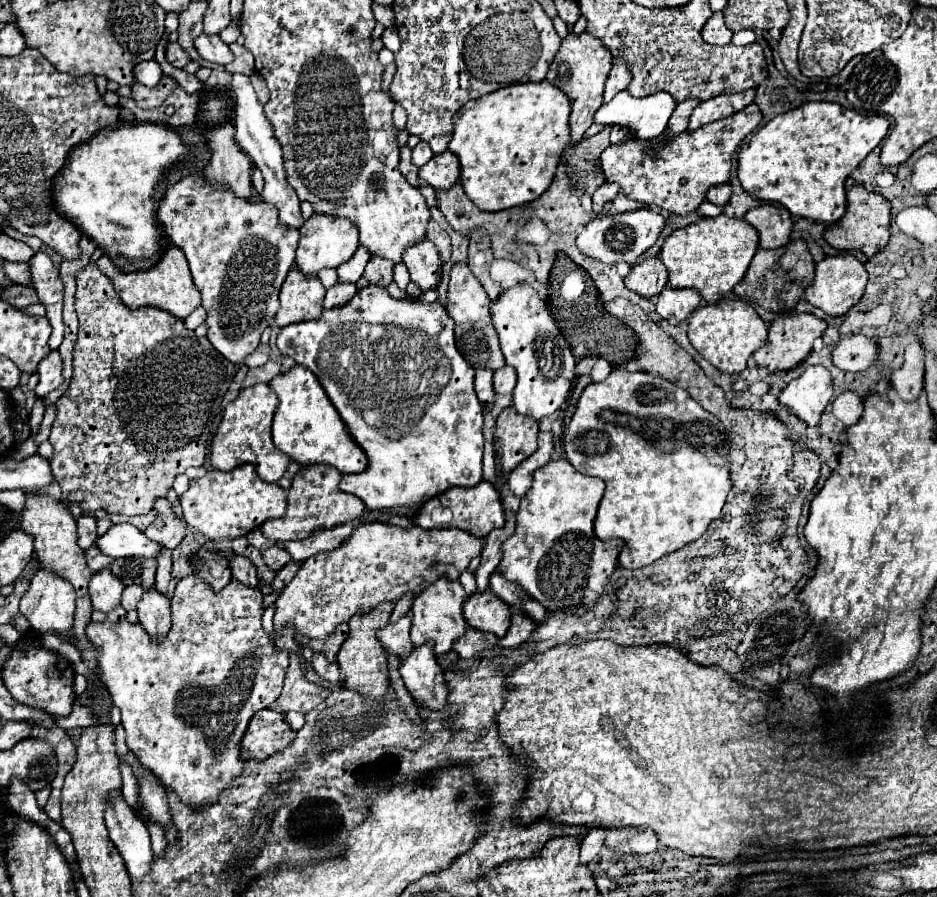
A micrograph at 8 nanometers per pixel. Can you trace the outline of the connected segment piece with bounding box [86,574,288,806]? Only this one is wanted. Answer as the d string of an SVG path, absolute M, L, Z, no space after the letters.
M198 574L182 578L172 596L172 628L164 642L152 640L140 622L132 624L122 620L114 624L106 620L102 624L90 622L86 628L88 642L98 650L100 680L106 684L114 706L122 712L128 748L142 766L152 770L164 786L172 788L182 802L190 806L214 804L220 790L240 776L244 765L239 751L242 732L252 714L276 702L284 682L288 652L280 652L272 636L262 630L264 596L252 588L246 602L242 592L248 588L250 586L232 580L220 592L214 592Z

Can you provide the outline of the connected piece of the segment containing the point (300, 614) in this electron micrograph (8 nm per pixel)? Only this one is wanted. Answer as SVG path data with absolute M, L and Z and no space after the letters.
M368 522L356 528L354 536L340 544L334 550L314 554L312 558L304 560L298 574L292 578L292 582L280 592L276 600L276 614L274 614L274 628L280 630L288 622L294 622L294 628L302 632L308 638L326 638L336 630L338 624L348 622L354 612L358 610L370 610L378 606L380 602L398 602L406 592L414 592L416 596L432 582L436 582L442 576L448 576L450 580L456 580L470 564L472 558L476 558L482 552L484 540L476 538L470 532L458 530L458 528L434 528L434 530L422 530L420 526L394 526L394 524L382 524L382 522Z

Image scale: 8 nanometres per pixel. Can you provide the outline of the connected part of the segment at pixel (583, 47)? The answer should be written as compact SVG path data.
M588 32L574 36L568 34L568 38L562 42L556 60L552 62L548 70L548 82L558 86L568 94L572 100L572 114L570 114L570 130L572 130L572 144L578 144L584 140L584 132L594 122L596 110L602 106L602 94L604 94L604 82L612 68L612 54L598 38L592 38Z

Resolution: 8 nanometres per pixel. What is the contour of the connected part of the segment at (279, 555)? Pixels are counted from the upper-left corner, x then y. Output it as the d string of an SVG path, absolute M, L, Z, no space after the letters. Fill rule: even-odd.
M276 544L276 546L268 548L268 550L264 550L264 552L262 552L262 556L264 556L266 566L268 566L268 568L272 568L272 570L276 570L276 572L292 560L292 556L290 556L290 554L280 546L280 544Z

